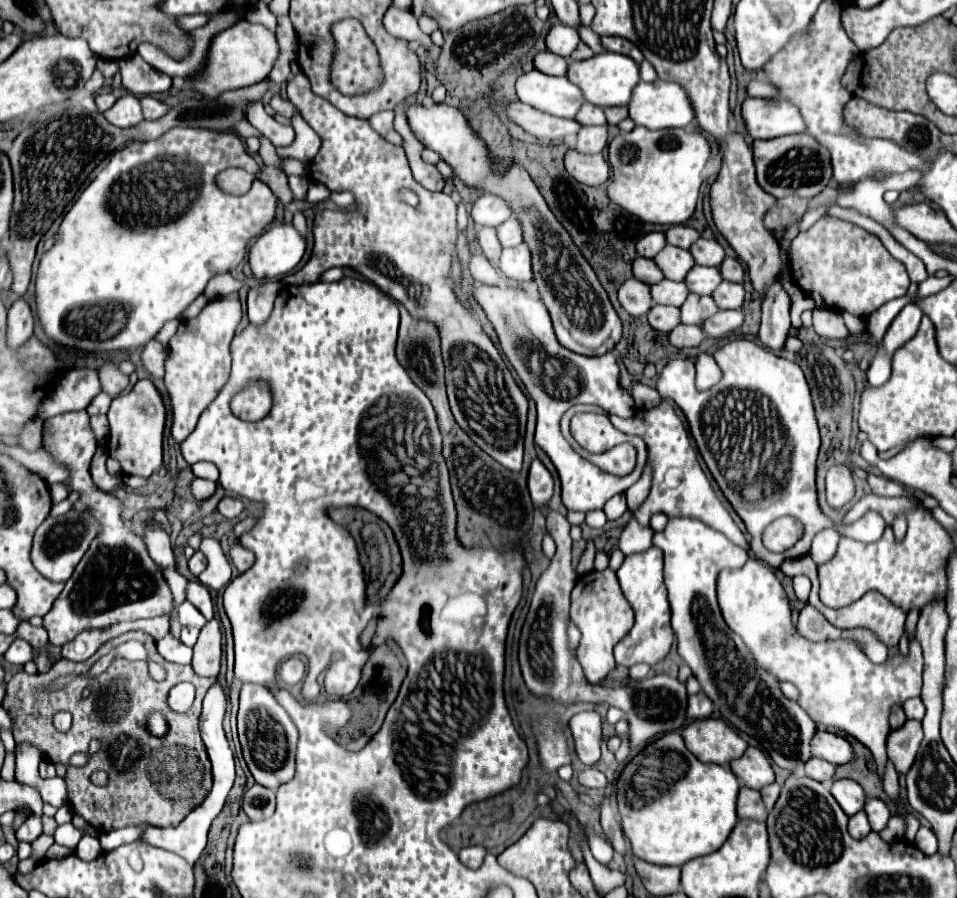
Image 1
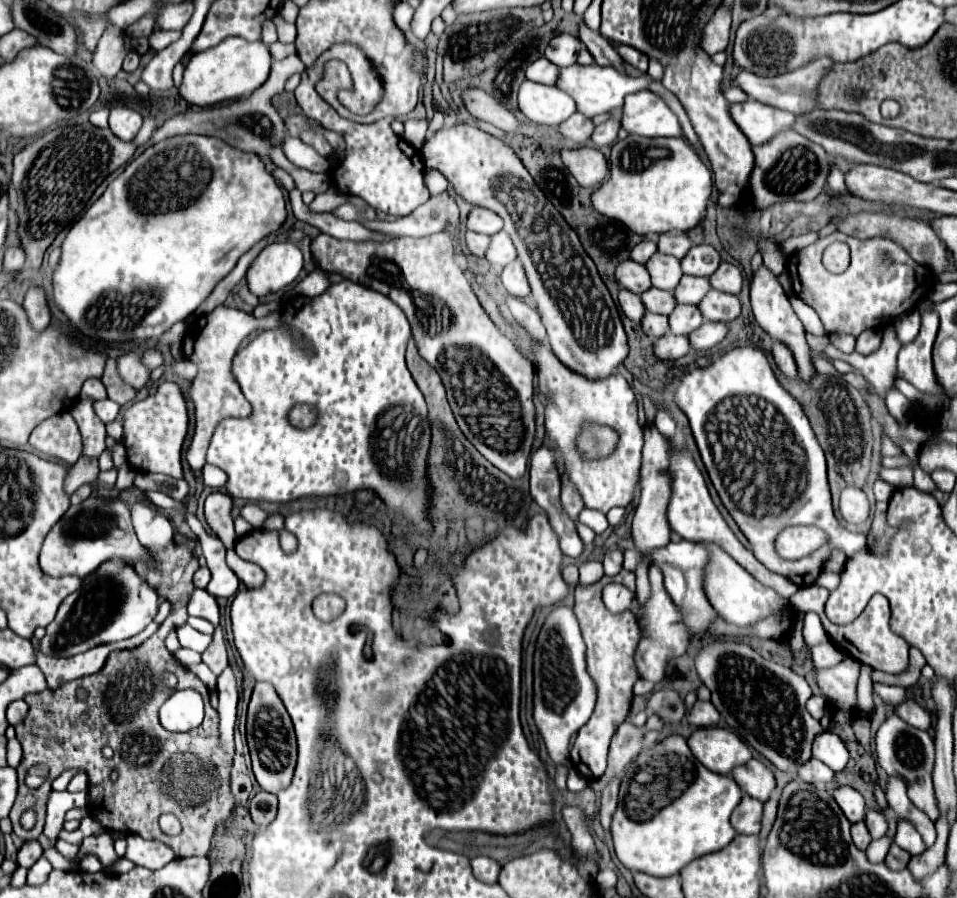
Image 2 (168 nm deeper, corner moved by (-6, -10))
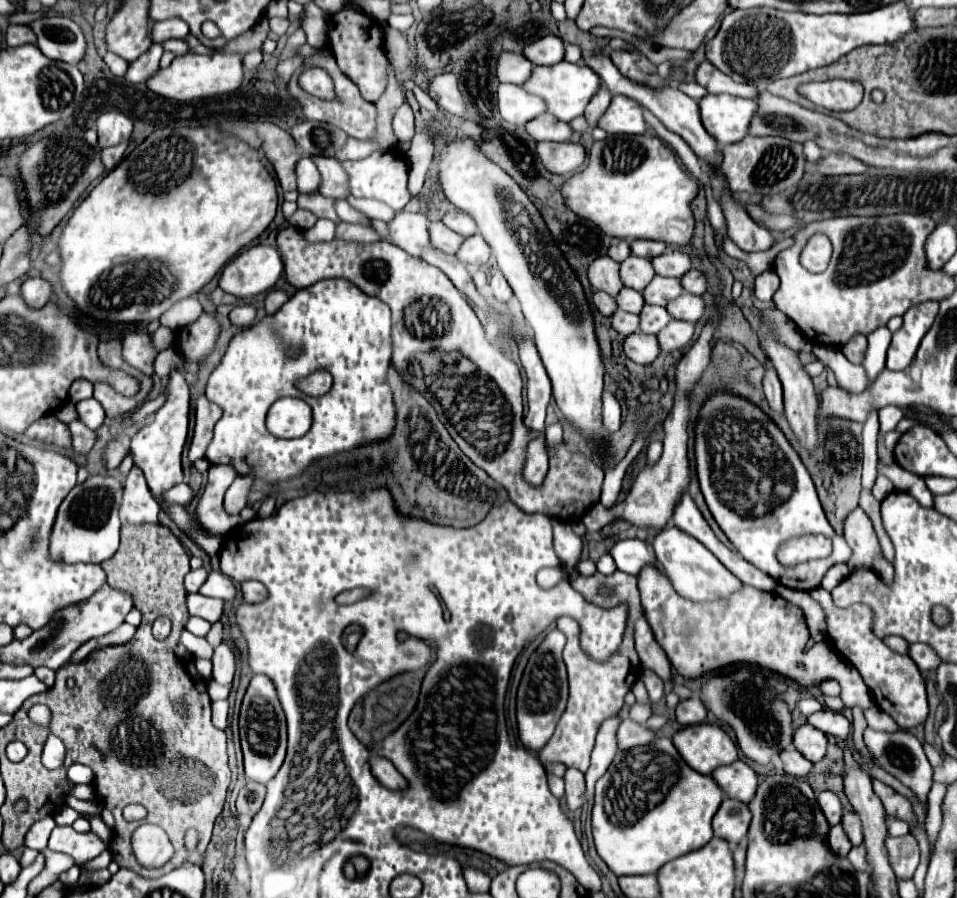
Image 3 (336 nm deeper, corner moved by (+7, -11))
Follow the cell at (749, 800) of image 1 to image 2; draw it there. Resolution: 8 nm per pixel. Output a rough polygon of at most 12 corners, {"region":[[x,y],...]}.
{"region":[[744,795],[730,823],[736,833],[758,835],[762,803]]}

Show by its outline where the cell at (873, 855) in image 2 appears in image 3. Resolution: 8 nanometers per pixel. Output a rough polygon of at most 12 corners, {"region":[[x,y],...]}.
{"region":[[863,844],[851,848],[847,858],[853,868],[865,872],[867,850]]}

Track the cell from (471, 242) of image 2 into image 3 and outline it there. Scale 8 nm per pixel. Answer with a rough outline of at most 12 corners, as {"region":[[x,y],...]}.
{"region":[[441,222],[429,224],[431,244],[447,254],[457,254],[463,236]]}

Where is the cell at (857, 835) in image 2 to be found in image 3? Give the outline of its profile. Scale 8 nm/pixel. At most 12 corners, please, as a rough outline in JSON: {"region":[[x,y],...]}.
{"region":[[841,824],[829,830],[829,846],[835,854],[849,854],[851,842]]}

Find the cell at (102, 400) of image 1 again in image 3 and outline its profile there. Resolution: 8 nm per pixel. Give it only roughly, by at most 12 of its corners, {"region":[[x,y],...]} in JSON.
{"region":[[95,400],[75,404],[79,420],[93,432],[105,420],[103,406]]}

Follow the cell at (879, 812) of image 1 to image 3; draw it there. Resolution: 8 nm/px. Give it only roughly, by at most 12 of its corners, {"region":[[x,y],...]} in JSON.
{"region":[[847,812],[841,824],[853,846],[863,844],[861,818]]}

